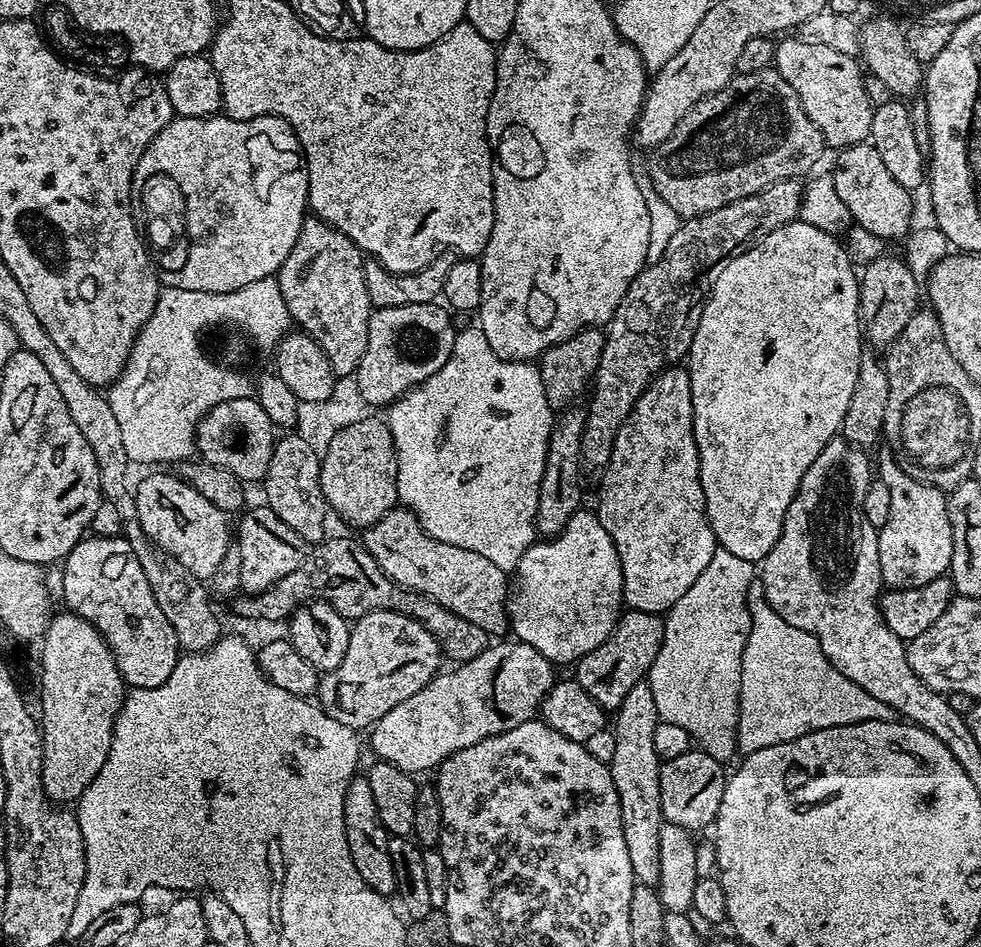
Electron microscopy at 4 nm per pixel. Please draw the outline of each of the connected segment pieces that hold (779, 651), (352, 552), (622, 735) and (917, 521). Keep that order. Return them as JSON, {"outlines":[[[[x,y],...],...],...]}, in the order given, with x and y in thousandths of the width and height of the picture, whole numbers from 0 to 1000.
{"outlines":[[[[769,615],[762,624],[765,669],[756,691],[754,759],[750,761],[750,789],[755,795],[793,788],[830,771],[862,767],[888,760],[908,760],[911,753],[903,741],[883,733],[866,720],[838,691],[829,667],[805,661],[783,638],[778,616]]],[[[355,566],[327,570],[311,586],[304,602],[292,606],[292,610],[279,615],[279,619],[275,619],[270,625],[242,628],[239,634],[239,639],[241,638],[239,646],[243,649],[251,649],[253,653],[293,656],[306,639],[319,634],[328,634],[331,638],[335,638],[356,657],[362,657],[381,644],[398,644],[414,648],[430,657],[430,661],[434,661],[434,665],[442,669],[442,674],[449,679],[450,690],[456,696],[458,693],[461,699],[482,697],[499,682],[497,668],[482,659],[474,659],[467,648],[455,644],[455,640],[442,636],[442,631],[419,625],[417,621],[402,616],[391,605],[389,598],[381,593],[381,589],[372,581],[370,573],[366,569],[358,570]]],[[[653,720],[634,737],[632,747],[627,749],[628,784],[626,788],[626,800],[623,805],[624,820],[626,822],[626,834],[630,834],[630,851],[634,855],[634,881],[638,885],[638,898],[642,902],[642,914],[644,924],[653,933],[666,936],[673,932],[673,886],[675,885],[675,872],[679,869],[675,860],[675,838],[673,837],[673,809],[674,801],[671,792],[667,792],[667,771],[675,759],[675,750],[667,746],[667,733],[659,720]]],[[[902,484],[895,490],[895,505],[907,517],[907,547],[895,562],[895,593],[897,611],[906,622],[935,621],[952,615],[969,601],[972,572],[966,546],[966,526],[959,516],[936,509],[915,492],[915,488]]]]}

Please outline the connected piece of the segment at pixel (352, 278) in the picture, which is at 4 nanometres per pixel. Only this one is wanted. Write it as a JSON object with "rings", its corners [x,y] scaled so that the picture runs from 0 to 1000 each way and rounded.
{"rings":[[[300,256],[300,264],[292,268],[292,277],[287,277],[283,288],[287,315],[292,319],[295,335],[303,347],[313,351],[322,358],[324,365],[328,365],[344,398],[362,395],[367,390],[369,374],[373,374],[373,357],[381,326],[377,310],[373,310],[371,277],[371,270],[366,275],[306,275],[306,258]]]}

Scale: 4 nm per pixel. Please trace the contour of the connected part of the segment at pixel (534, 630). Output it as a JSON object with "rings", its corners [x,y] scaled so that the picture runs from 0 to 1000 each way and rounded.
{"rings":[[[590,539],[577,551],[576,558],[571,563],[562,568],[547,569],[538,576],[536,585],[532,585],[524,605],[524,633],[520,638],[520,663],[523,668],[526,666],[525,675],[529,679],[544,682],[544,686],[548,686],[548,691],[562,697],[564,702],[579,701],[579,703],[583,703],[597,691],[601,691],[601,686],[606,686],[606,682],[614,682],[614,678],[618,678],[618,674],[623,672],[628,663],[628,657],[632,654],[636,641],[636,607],[632,601],[630,581],[622,568],[622,564],[618,564],[618,555],[614,555],[611,544],[607,540]]]}

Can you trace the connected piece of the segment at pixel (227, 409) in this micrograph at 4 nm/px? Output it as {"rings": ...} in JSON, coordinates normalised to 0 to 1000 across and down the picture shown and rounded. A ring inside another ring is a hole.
{"rings":[[[243,420],[218,429],[204,444],[200,452],[200,477],[209,490],[221,490],[223,494],[234,496],[247,509],[268,508],[275,492],[279,468],[279,449],[267,433],[264,421]]]}

